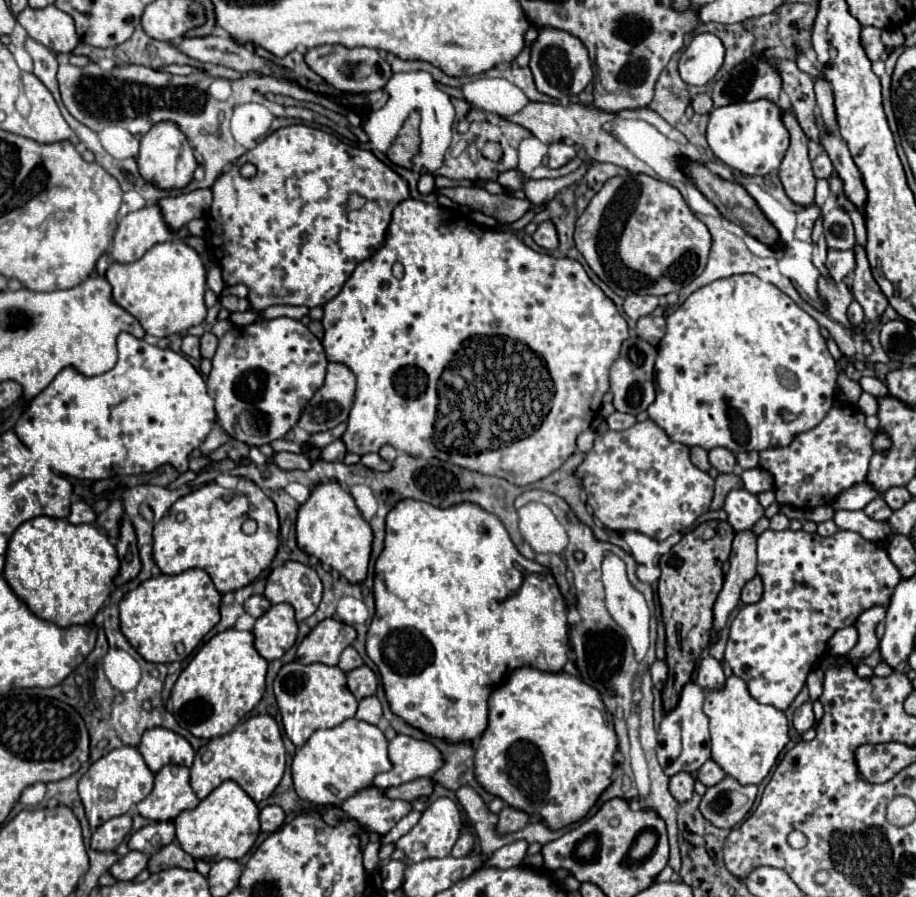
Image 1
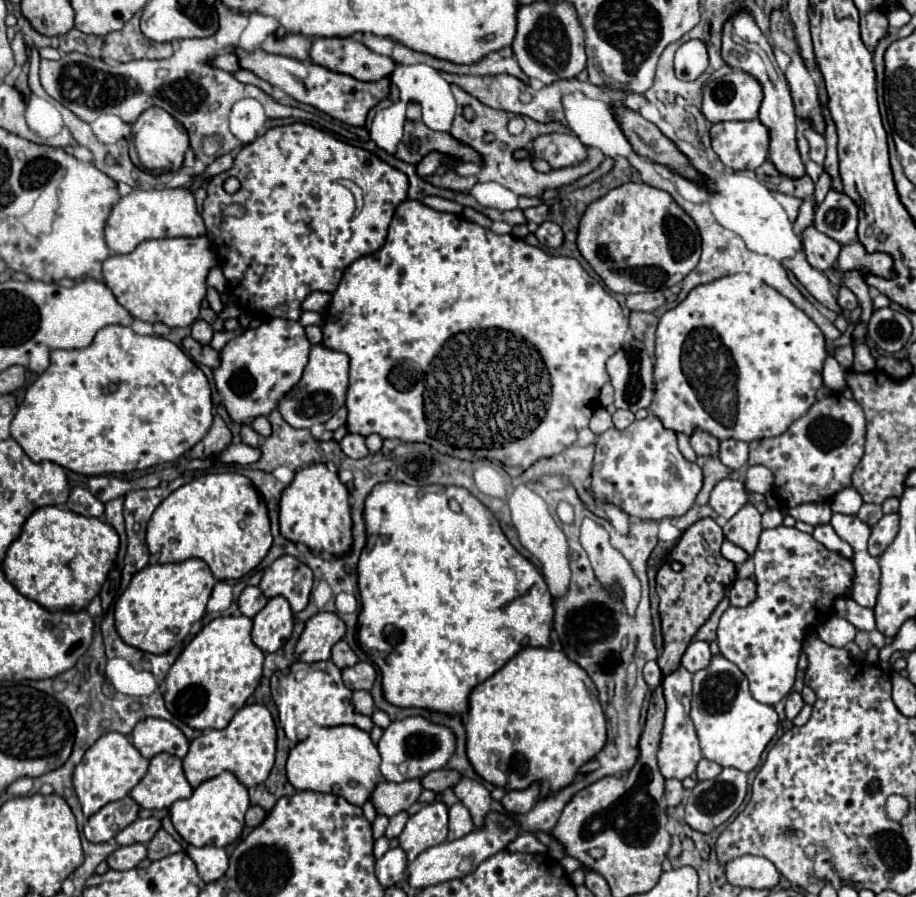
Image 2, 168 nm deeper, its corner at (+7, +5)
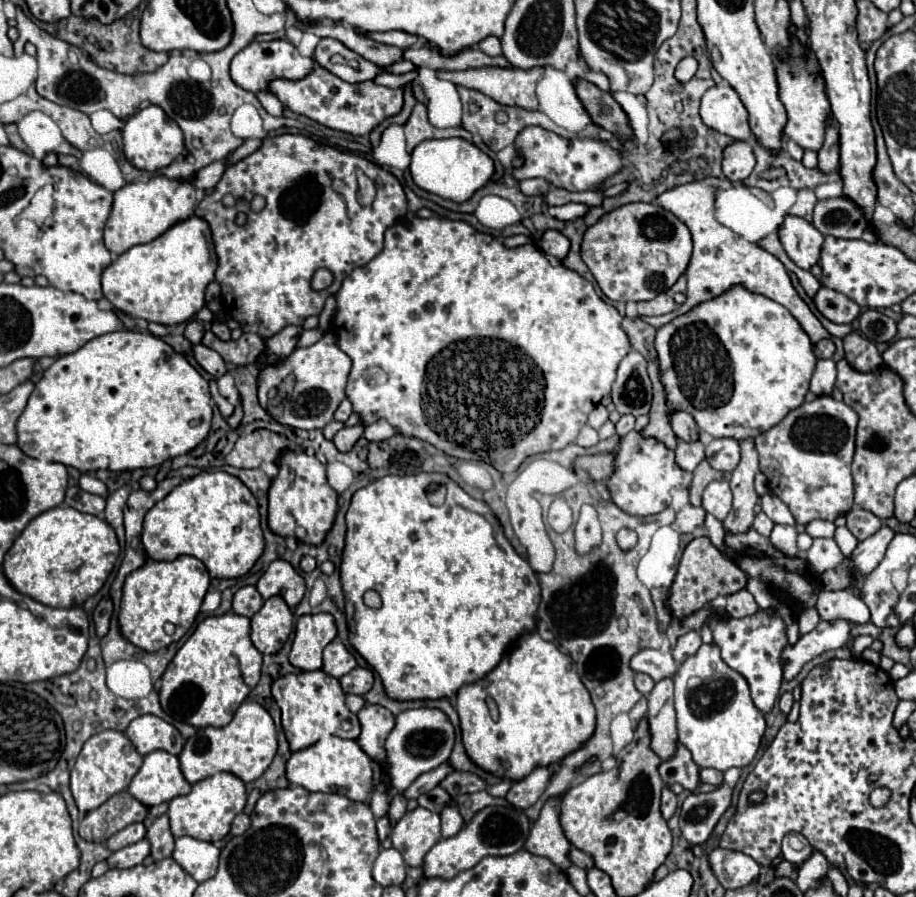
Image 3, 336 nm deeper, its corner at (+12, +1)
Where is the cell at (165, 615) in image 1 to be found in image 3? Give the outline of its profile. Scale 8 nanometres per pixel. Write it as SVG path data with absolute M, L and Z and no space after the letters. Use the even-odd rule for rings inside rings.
M179 556L171 562L147 562L125 580L119 612L121 634L145 652L159 652L161 648L167 648L193 626L203 596L209 590L209 582L211 578L205 564L193 556ZM165 622L175 624L173 636L163 632Z

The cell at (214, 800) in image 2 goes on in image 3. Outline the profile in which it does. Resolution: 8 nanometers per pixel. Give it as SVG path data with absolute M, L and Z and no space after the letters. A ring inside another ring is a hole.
M219 772L211 778L205 778L193 786L193 790L185 796L177 796L169 802L169 818L171 818L171 834L191 836L205 842L217 842L229 834L233 818L245 808L245 784L241 778L229 772Z

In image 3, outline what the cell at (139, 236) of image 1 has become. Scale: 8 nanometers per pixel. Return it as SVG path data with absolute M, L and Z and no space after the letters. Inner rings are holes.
M153 176L149 182L129 182L115 192L113 212L105 224L105 246L111 254L119 256L137 244L151 242L175 222L189 218L195 206L195 186L189 180Z

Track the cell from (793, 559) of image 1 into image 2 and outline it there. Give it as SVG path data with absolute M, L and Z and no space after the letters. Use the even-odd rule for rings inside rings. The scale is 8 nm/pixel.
M786 526L762 530L752 560L756 564L756 600L746 608L728 608L722 614L718 648L744 672L752 696L774 706L794 686L804 638L834 616L834 602L840 596L852 594L856 572L852 560L828 550L810 534Z

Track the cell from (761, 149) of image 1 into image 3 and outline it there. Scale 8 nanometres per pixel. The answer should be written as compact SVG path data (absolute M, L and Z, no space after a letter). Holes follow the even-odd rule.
M733 142L733 146L725 148L723 158L723 174L731 182L743 182L755 166L753 150L747 142Z

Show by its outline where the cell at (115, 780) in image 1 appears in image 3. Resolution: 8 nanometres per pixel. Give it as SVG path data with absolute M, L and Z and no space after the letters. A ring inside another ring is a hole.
M103 730L99 734L93 734L85 742L85 746L71 770L71 792L73 792L79 812L87 814L87 812L99 808L113 794L127 790L131 778L137 774L141 764L143 764L143 756L135 750L131 740L123 732Z

